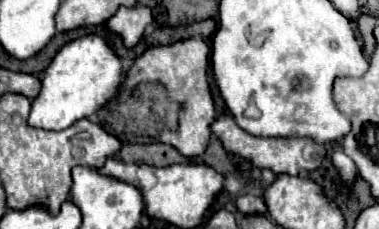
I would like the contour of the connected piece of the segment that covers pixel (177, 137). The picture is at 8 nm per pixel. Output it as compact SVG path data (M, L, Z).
M200 36L178 40L178 42L168 44L168 46L152 46L148 50L144 50L134 60L134 66L130 68L126 84L124 84L124 88L130 92L138 84L160 82L166 88L168 100L180 102L178 128L176 130L170 130L170 128L162 130L156 136L156 142L170 144L170 146L178 148L188 158L204 154L208 140L210 140L210 124L216 118L216 108L214 108L210 82L208 82L208 56L210 56L210 48L208 48L206 40Z

